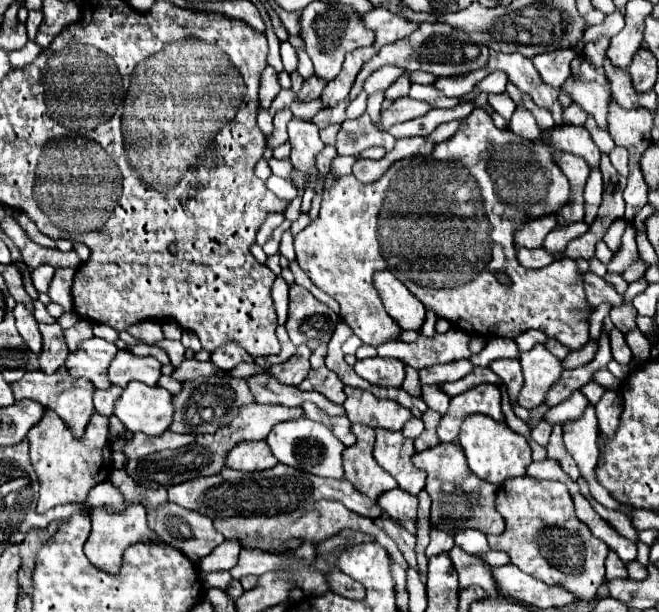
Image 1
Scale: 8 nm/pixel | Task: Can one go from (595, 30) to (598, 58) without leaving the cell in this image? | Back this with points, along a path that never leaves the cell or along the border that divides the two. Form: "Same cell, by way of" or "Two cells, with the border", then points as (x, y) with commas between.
Two cells, with the border (582, 53), (583, 48), (589, 42), (592, 42), (594, 39), (597, 39), (599, 37), (611, 38)

